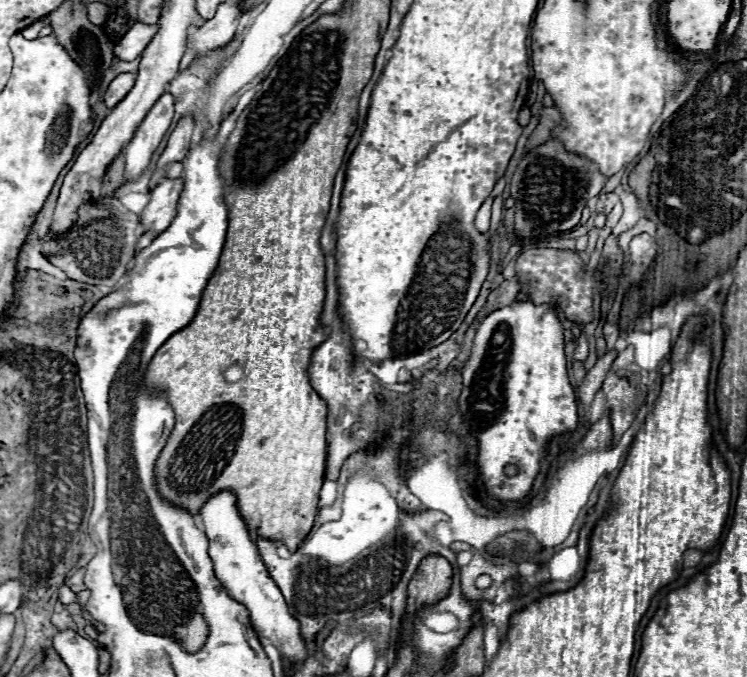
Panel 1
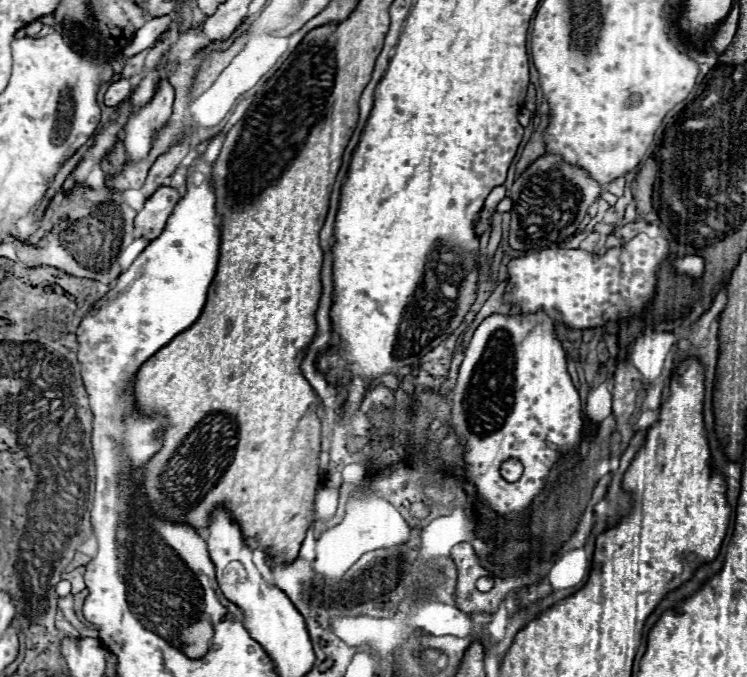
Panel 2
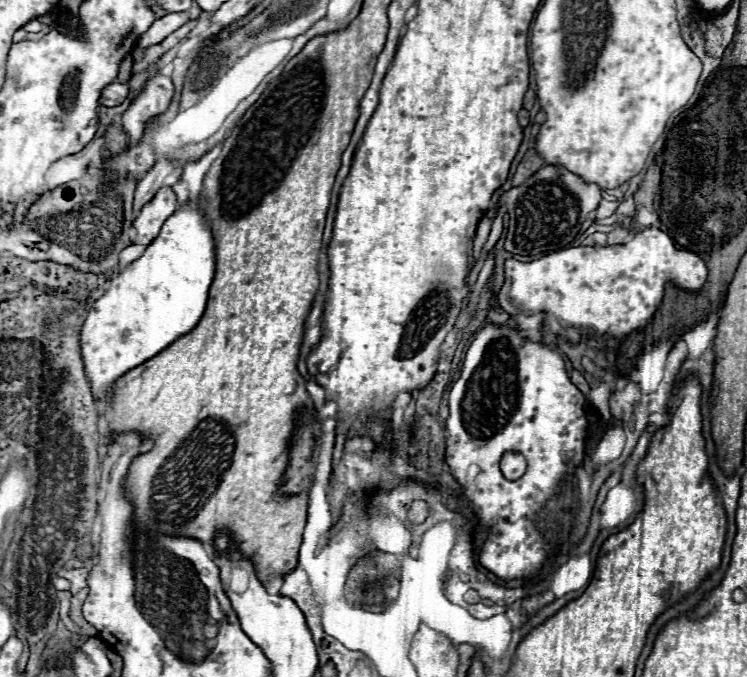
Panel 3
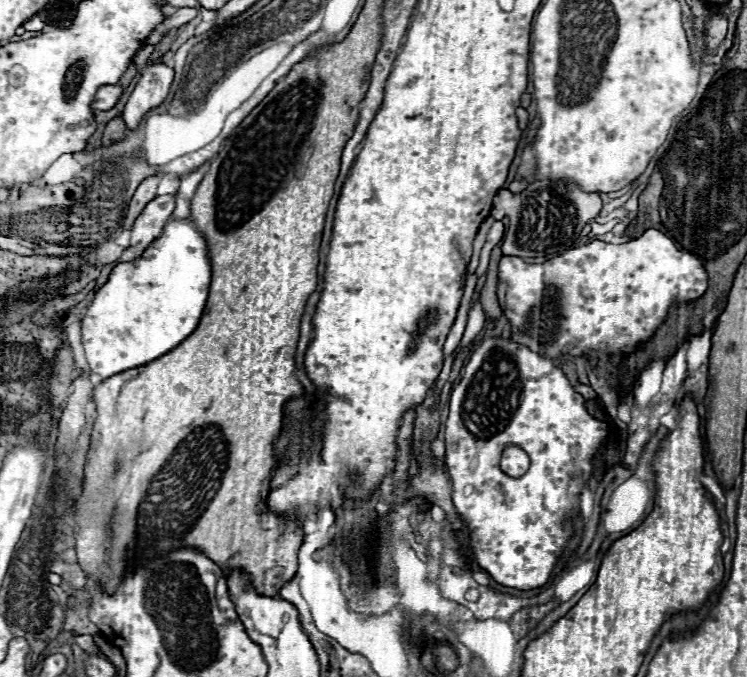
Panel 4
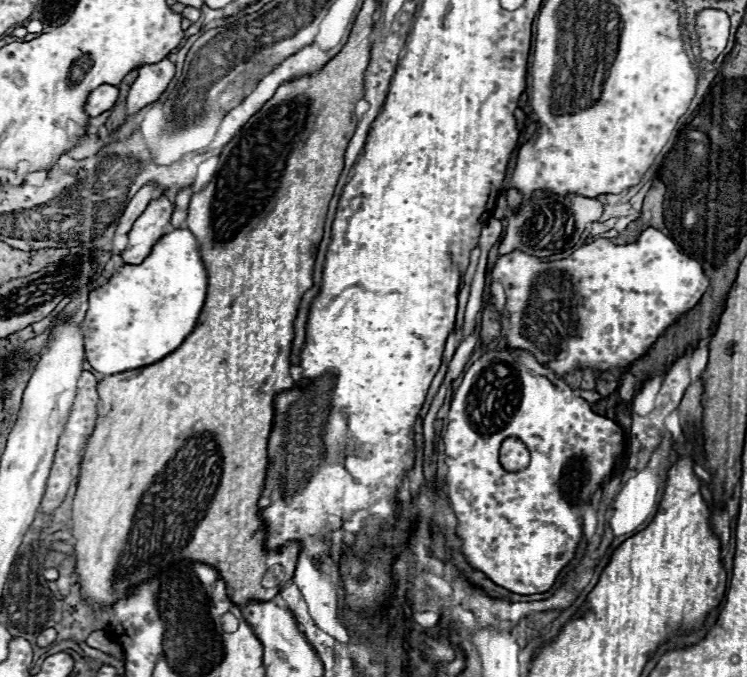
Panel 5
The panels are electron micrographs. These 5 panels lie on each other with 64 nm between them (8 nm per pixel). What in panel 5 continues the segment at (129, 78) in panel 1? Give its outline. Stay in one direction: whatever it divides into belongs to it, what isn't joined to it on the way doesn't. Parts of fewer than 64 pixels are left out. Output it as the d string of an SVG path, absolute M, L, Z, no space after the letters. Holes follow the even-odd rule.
M102 84L90 94L90 98L86 102L86 112L90 116L98 116L98 114L110 110L114 106L116 98L118 98L118 88L110 86L110 84Z

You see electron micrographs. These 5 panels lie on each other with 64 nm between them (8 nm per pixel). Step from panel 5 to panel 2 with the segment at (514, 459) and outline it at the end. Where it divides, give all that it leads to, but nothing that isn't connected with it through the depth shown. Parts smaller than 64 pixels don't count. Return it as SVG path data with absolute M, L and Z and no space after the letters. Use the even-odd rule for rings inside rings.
M506 460L506 462L502 464L502 476L504 476L506 480L510 480L510 482L518 480L518 478L522 476L522 464L520 464L518 460Z

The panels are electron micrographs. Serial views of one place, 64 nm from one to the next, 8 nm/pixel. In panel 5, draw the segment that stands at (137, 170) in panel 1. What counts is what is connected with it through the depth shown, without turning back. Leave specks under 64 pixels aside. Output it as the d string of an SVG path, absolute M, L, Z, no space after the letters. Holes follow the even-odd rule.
M160 60L156 64L144 64L138 68L138 78L130 86L126 98L126 110L130 116L138 114L144 106L156 102L168 88L174 76L174 64L170 60Z

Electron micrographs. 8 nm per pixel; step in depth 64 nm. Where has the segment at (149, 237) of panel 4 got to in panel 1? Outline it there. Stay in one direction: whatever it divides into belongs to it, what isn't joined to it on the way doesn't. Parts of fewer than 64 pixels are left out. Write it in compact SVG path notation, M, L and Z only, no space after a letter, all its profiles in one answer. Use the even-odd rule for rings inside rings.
M166 178L156 188L152 188L152 198L142 212L142 224L150 232L162 232L170 226L174 216L178 214L178 200L184 190L184 180Z

